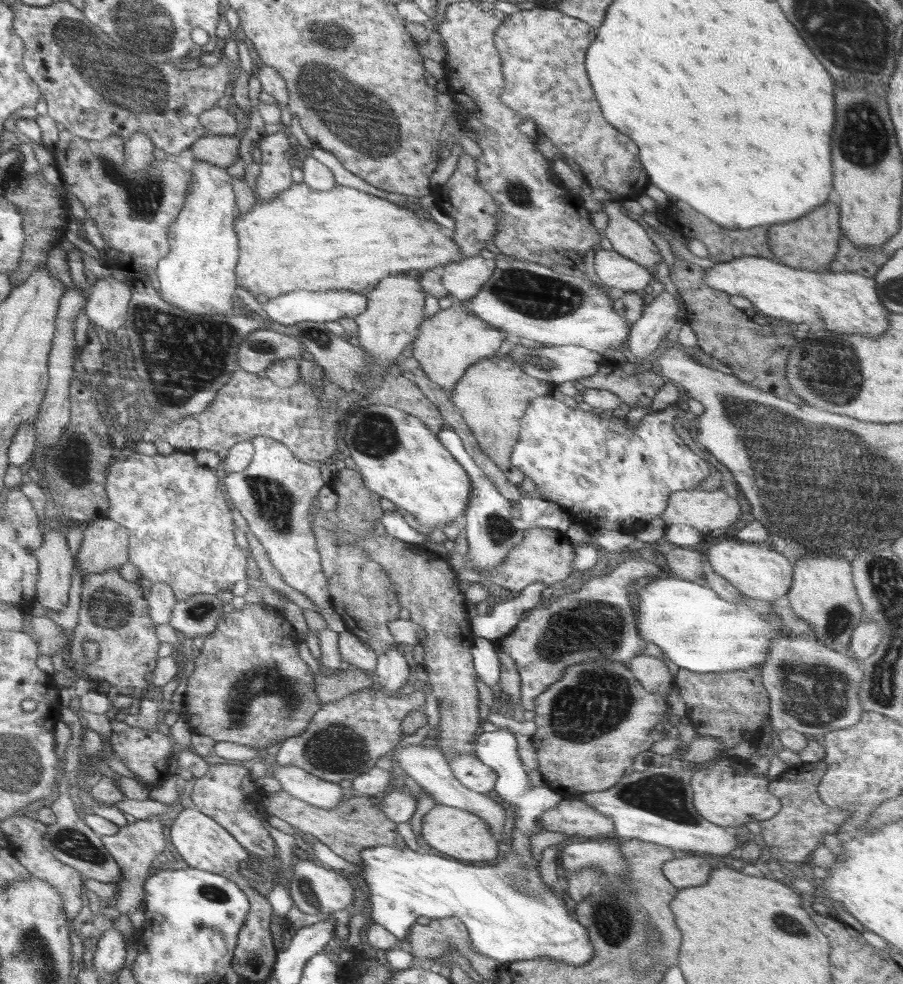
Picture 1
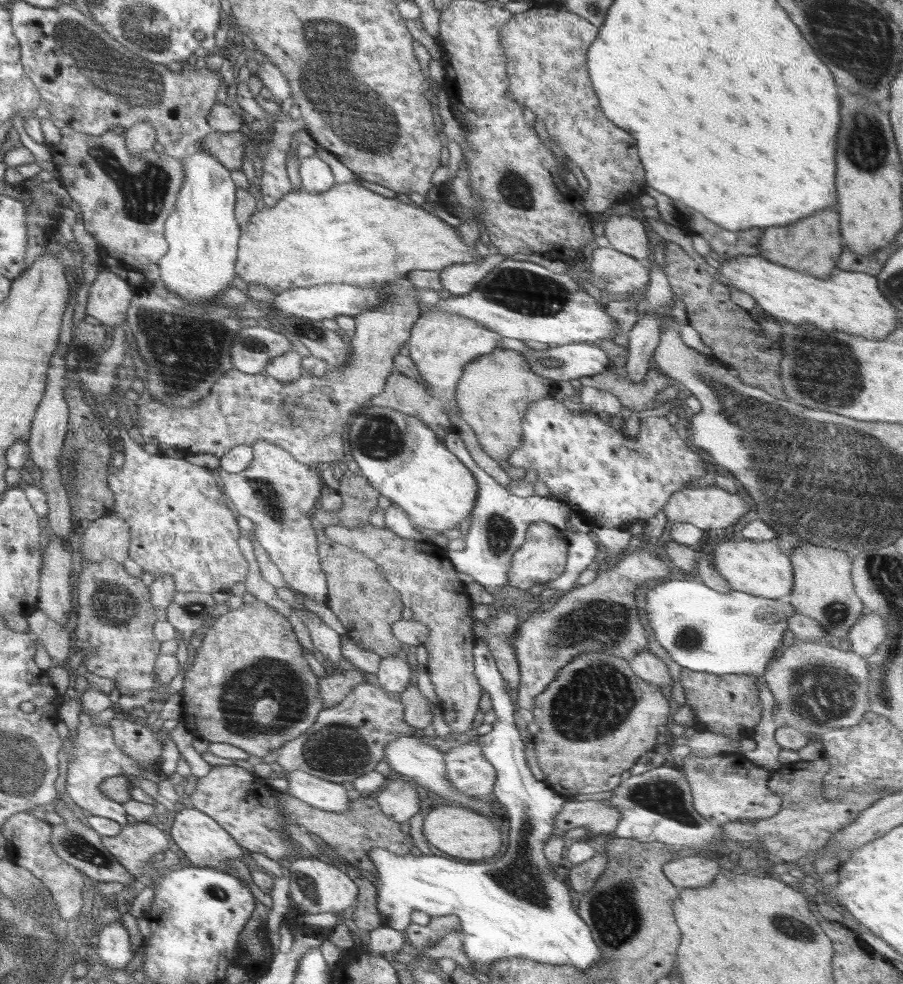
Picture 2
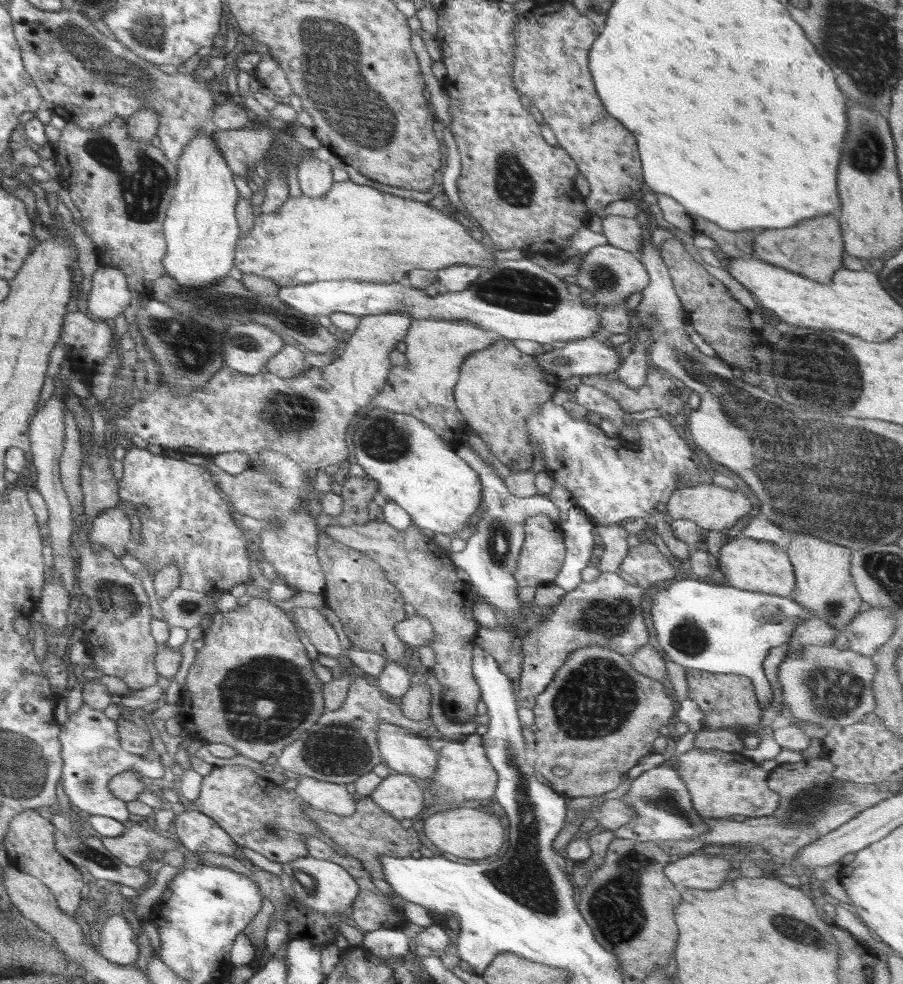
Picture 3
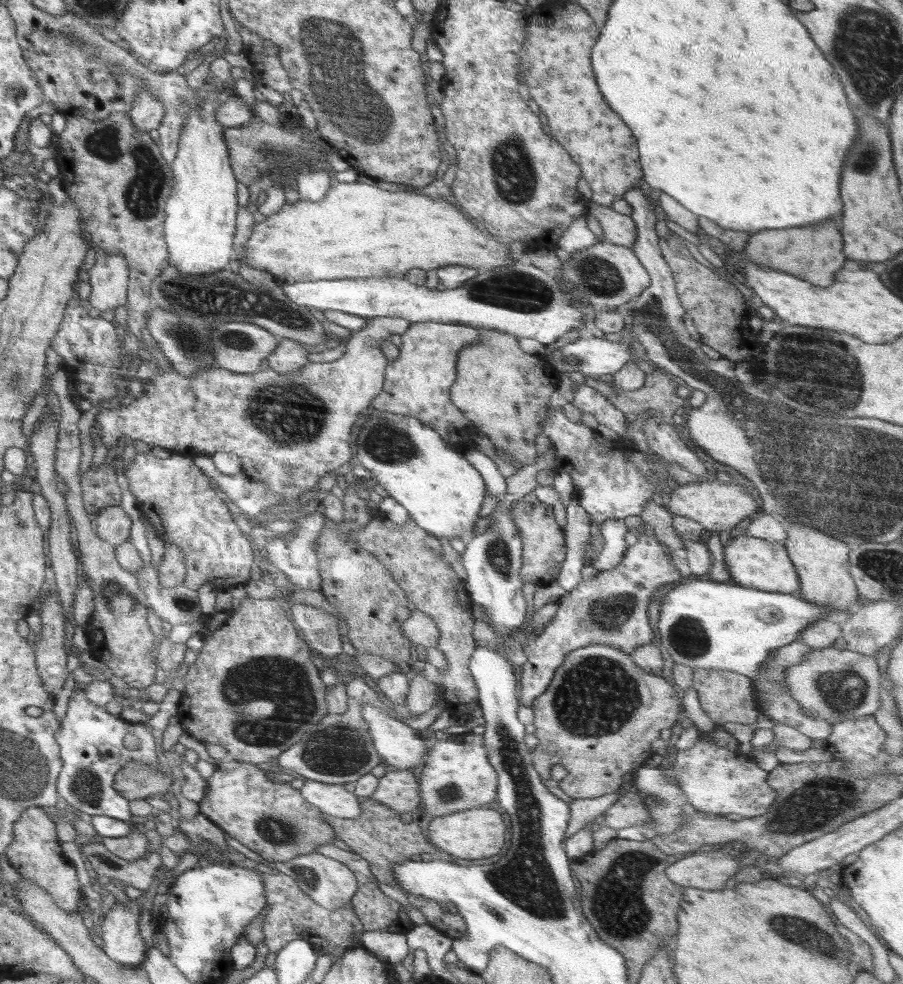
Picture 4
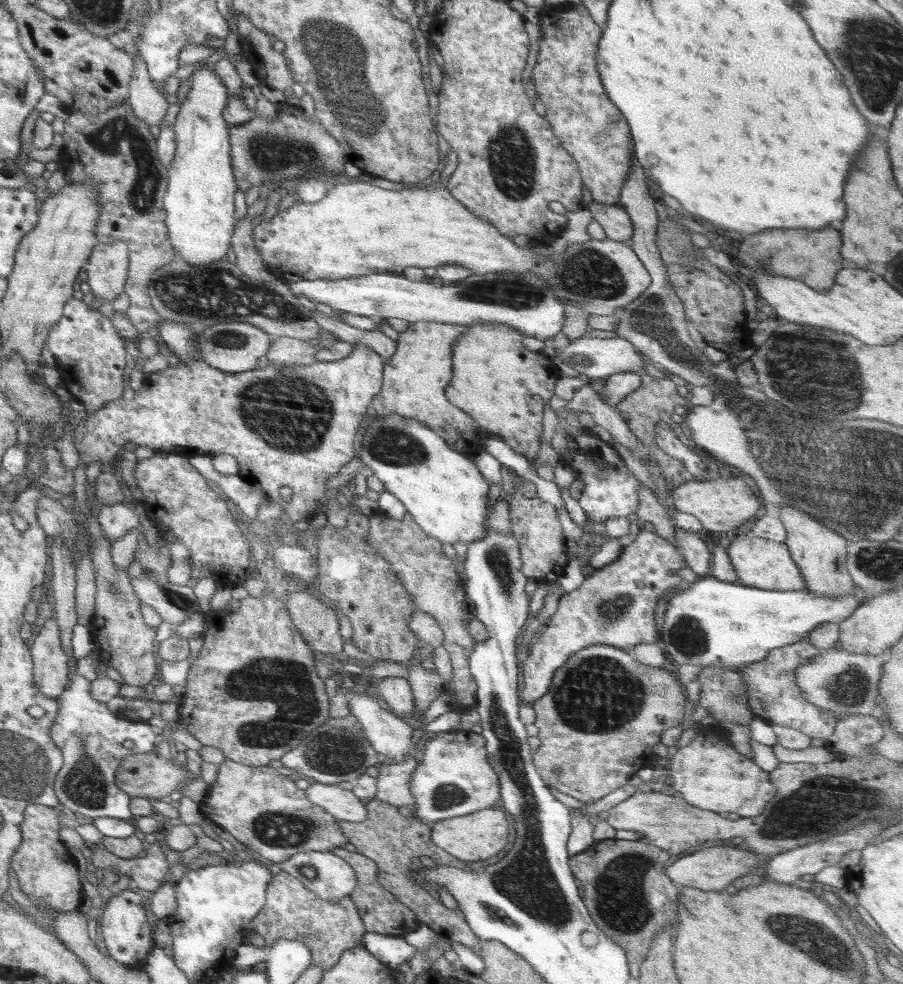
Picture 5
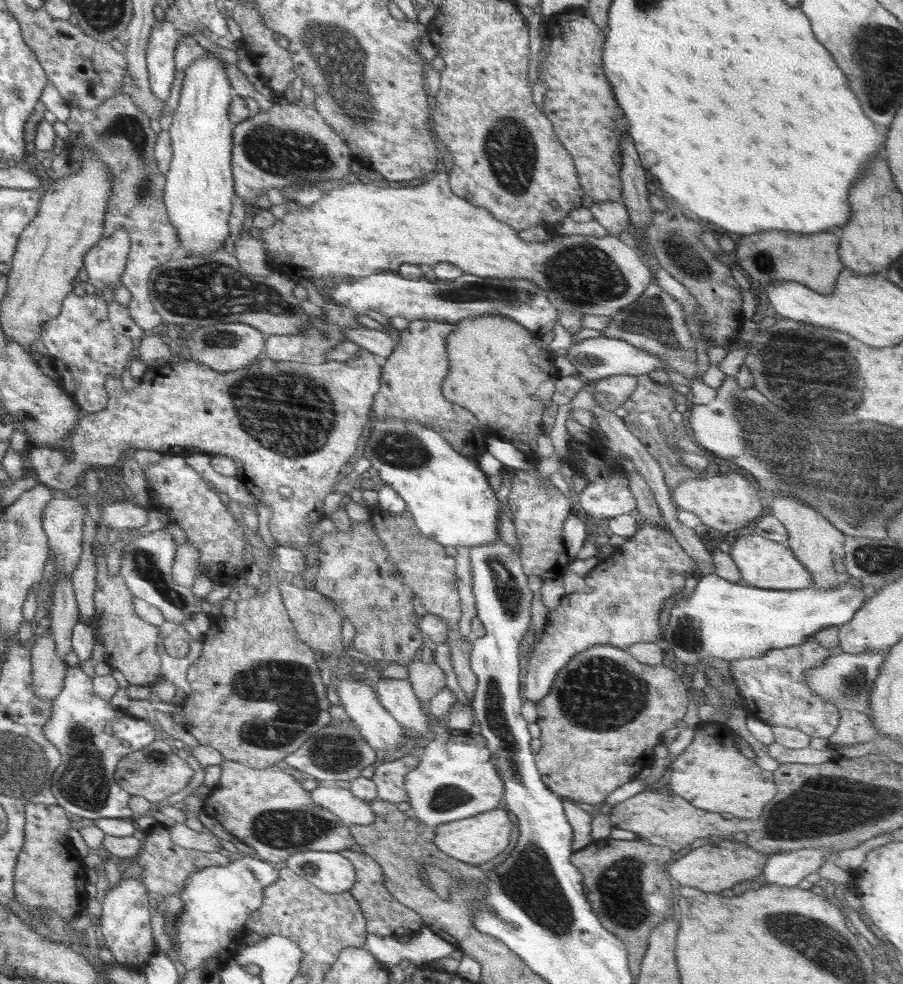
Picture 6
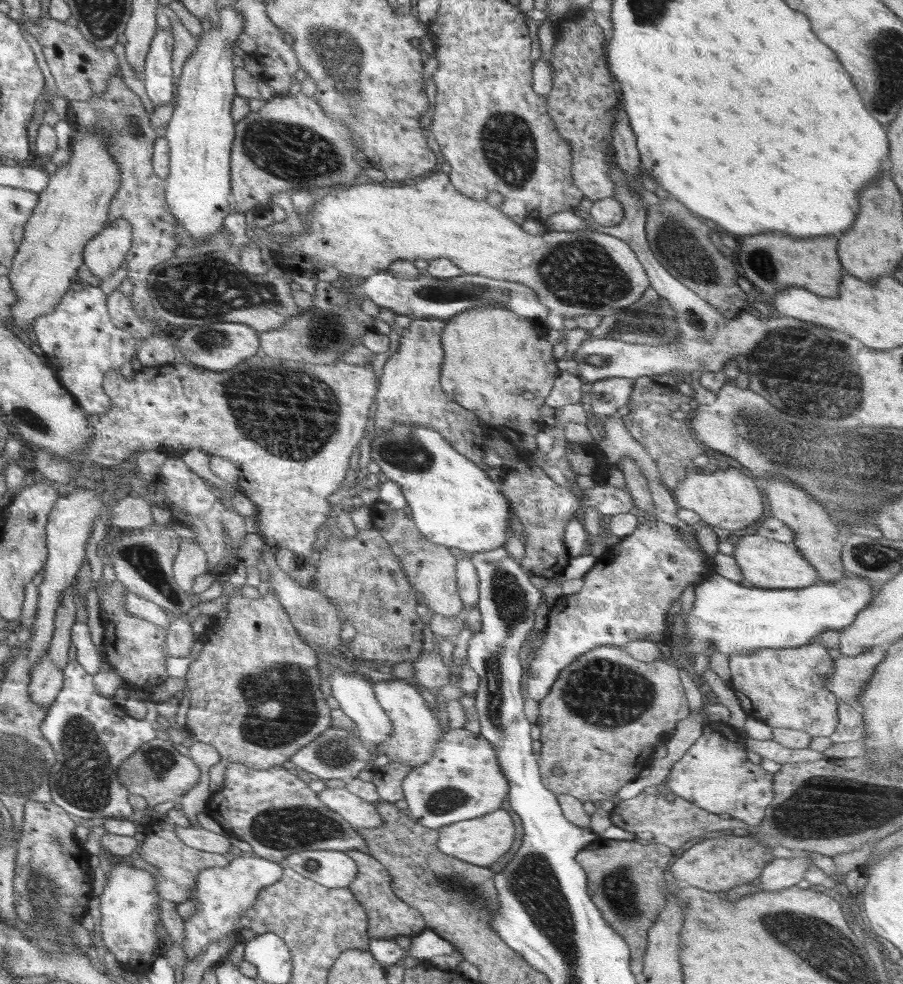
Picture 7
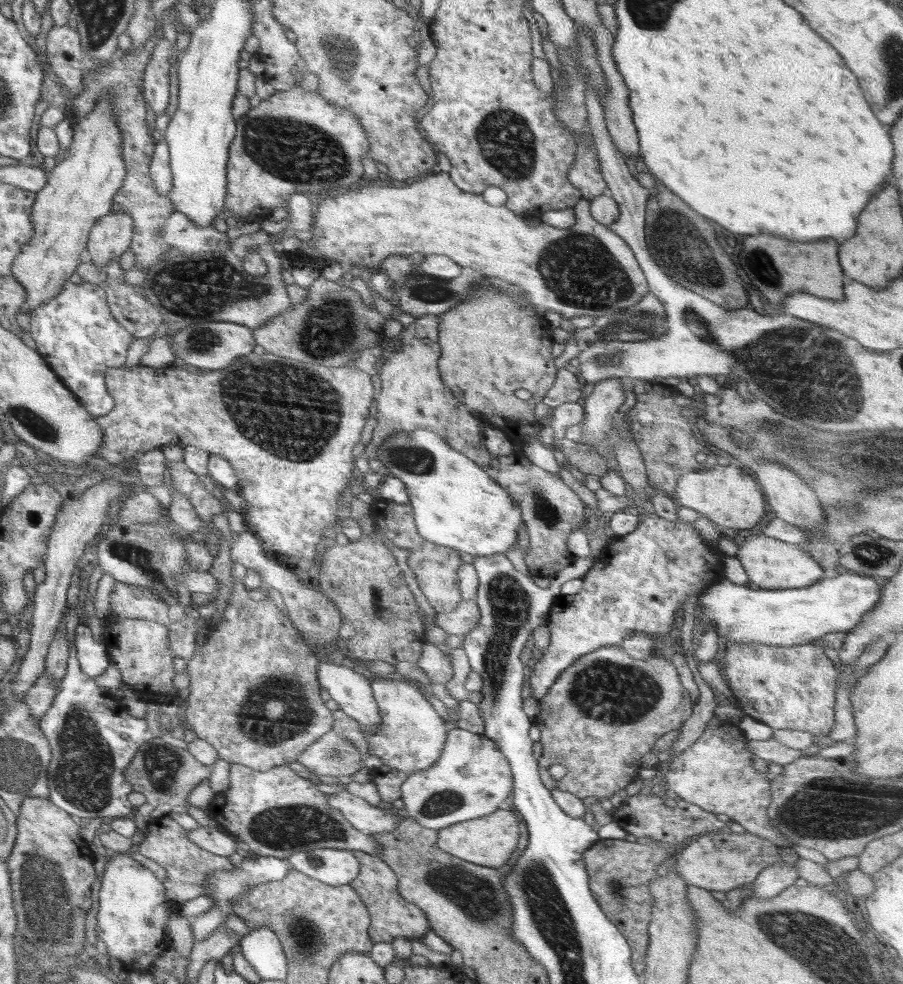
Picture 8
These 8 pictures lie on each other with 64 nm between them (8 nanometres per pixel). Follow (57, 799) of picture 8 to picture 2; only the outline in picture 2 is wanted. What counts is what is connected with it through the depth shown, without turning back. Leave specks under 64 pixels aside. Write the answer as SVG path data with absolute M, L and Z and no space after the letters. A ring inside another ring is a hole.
M82 710L78 717L78 727L76 728L76 736L72 740L70 735L65 741L64 750L68 759L68 771L65 781L65 792L68 800L73 804L82 815L102 816L110 818L118 822L120 825L129 824L132 820L126 813L122 803L115 802L111 798L106 797L100 791L100 784L110 778L110 776L129 775L147 778L152 781L166 780L168 776L162 771L154 767L154 769L146 769L142 767L138 761L132 759L128 753L124 753L120 746L114 740L112 728L108 726L100 726L92 721L92 711Z

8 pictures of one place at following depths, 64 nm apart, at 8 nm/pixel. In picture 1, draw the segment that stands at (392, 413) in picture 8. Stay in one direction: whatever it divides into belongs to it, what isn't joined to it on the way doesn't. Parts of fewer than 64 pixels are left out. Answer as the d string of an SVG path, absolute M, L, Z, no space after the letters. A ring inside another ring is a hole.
M456 303L438 313L425 317L417 329L417 336L411 343L412 357L420 363L428 378L435 382L451 400L457 382L472 365L478 360L487 359L496 355L502 341L507 335L496 328L486 325L482 320L468 314L464 304ZM388 374L381 386L360 404L387 405L403 410L419 418L435 435L445 424L438 408L423 396L417 385L402 375Z

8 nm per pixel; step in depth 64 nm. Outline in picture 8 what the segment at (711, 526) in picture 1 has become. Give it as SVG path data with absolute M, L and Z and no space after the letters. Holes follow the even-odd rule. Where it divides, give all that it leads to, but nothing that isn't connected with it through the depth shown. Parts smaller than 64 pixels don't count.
M717 465L709 470L684 474L677 481L674 499L679 506L696 510L721 529L746 530L752 526L760 526L764 518L768 518L766 500L760 483L734 465Z

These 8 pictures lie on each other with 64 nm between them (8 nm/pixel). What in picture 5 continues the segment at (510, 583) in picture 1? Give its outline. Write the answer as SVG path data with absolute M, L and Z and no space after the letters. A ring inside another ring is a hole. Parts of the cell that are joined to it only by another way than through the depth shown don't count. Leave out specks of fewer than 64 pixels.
M528 479L522 483L522 487L514 491L510 500L511 532L520 546L522 573L526 578L536 578L541 582L544 580L558 582L568 562L568 545L558 519L558 508L540 499L536 494L534 483Z

